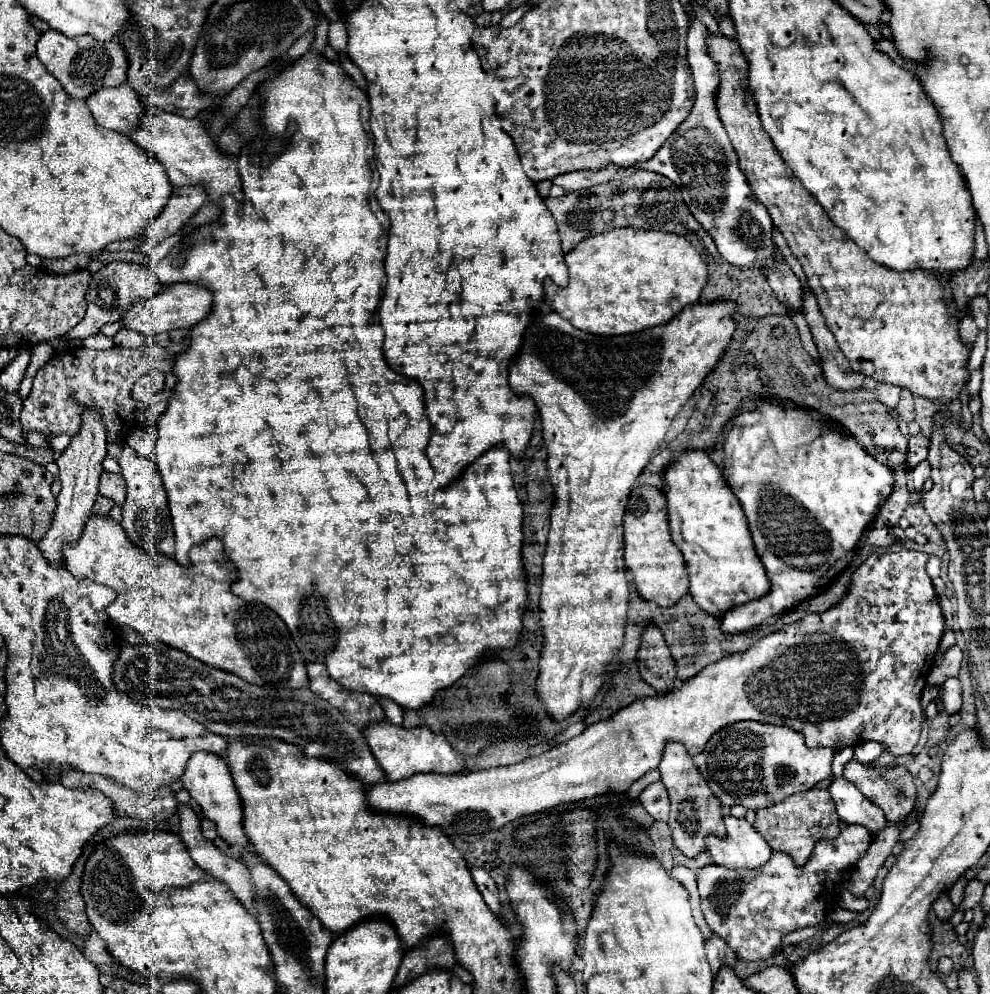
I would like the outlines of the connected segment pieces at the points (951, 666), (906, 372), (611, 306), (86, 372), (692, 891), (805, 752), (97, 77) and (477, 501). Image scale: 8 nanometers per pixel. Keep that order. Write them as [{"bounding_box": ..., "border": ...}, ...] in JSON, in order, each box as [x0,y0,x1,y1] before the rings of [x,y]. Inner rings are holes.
[{"bounding_box":[927,646,963,686],"border":[[[953,646],[945,652],[943,658],[937,658],[933,662],[933,670],[927,674],[927,686],[939,686],[947,678],[959,674],[959,664],[963,658],[963,650],[959,646]]]},{"bounding_box":[707,36,971,404],"border":[[[709,36],[707,42],[709,42],[709,54],[719,64],[721,70],[721,84],[717,94],[719,118],[737,152],[739,166],[747,176],[749,186],[755,192],[757,200],[763,206],[767,206],[773,224],[783,232],[789,248],[793,250],[795,258],[801,262],[807,274],[807,282],[817,296],[821,314],[827,320],[827,326],[833,332],[841,352],[847,356],[847,360],[851,360],[851,368],[855,368],[855,372],[871,376],[877,382],[887,382],[905,388],[913,396],[941,400],[943,404],[959,398],[969,380],[967,362],[969,362],[971,346],[963,344],[961,340],[959,320],[953,318],[953,314],[945,304],[941,282],[925,270],[895,272],[891,268],[879,266],[853,240],[847,240],[847,236],[829,220],[829,216],[815,200],[815,196],[809,194],[795,176],[791,176],[791,172],[783,164],[783,158],[773,146],[771,138],[763,130],[759,112],[755,108],[755,100],[751,96],[751,90],[747,88],[747,60],[739,52],[739,44],[727,36]]]},{"bounding_box":[545,228,707,336],"border":[[[615,228],[611,232],[591,236],[569,254],[565,254],[565,264],[569,268],[569,286],[559,288],[551,280],[545,280],[545,302],[575,328],[599,336],[635,334],[649,326],[653,328],[665,324],[685,306],[695,304],[707,284],[707,264],[703,262],[695,246],[683,236],[667,234],[661,230]]]},{"bounding_box":[21,340,179,444],"border":[[[153,340],[145,348],[121,348],[113,346],[109,350],[89,350],[89,348],[75,348],[63,350],[55,354],[45,366],[41,366],[33,380],[33,390],[29,398],[23,402],[21,410],[21,424],[23,432],[37,430],[43,436],[49,434],[79,434],[81,416],[85,408],[101,408],[103,424],[107,426],[107,442],[123,444],[127,436],[139,426],[135,412],[147,410],[149,404],[135,400],[131,396],[133,384],[147,374],[151,368],[161,368],[163,372],[171,368],[173,358],[179,354],[177,344],[157,342]]]},{"bounding_box":[671,865,713,940],"border":[[[678,865],[672,868],[671,878],[679,882],[688,890],[694,921],[700,929],[704,940],[708,939],[713,932],[707,925],[701,910],[695,872],[687,867]]]},{"bounding_box":[693,722,835,810],"border":[[[739,722],[731,724],[727,728],[721,728],[711,736],[707,742],[707,748],[693,758],[695,766],[707,780],[711,792],[721,800],[723,806],[745,806],[751,810],[769,808],[773,804],[779,804],[791,794],[811,790],[817,782],[831,776],[831,762],[833,762],[835,750],[833,748],[807,748],[803,734],[783,728],[783,726],[771,726],[771,724],[759,724],[759,722]]]},{"bounding_box":[37,30,129,100],"border":[[[47,30],[37,42],[37,58],[75,100],[87,100],[97,90],[107,86],[121,86],[127,80],[129,62],[119,42],[101,42],[91,36],[67,38],[61,32]]]},{"bounding_box":[153,52,529,710],"border":[[[307,52],[279,76],[261,84],[259,92],[265,94],[261,136],[267,142],[265,154],[271,154],[265,156],[269,164],[253,166],[249,162],[249,150],[243,148],[239,156],[239,174],[243,180],[245,202],[237,202],[233,196],[221,196],[217,202],[221,206],[219,220],[203,224],[193,232],[183,266],[173,266],[173,254],[177,252],[177,248],[173,248],[173,252],[153,268],[161,282],[201,284],[215,296],[209,316],[191,328],[189,350],[175,360],[179,382],[165,414],[159,418],[159,440],[155,434],[155,456],[175,530],[175,560],[189,566],[189,550],[195,544],[209,540],[213,534],[221,534],[221,542],[241,574],[241,580],[235,582],[235,594],[247,602],[259,602],[271,608],[287,624],[307,662],[323,662],[329,676],[349,692],[369,692],[371,696],[389,698],[401,708],[417,710],[429,704],[437,690],[445,690],[459,678],[467,676],[481,660],[495,656],[499,650],[515,648],[519,642],[523,630],[521,616],[525,614],[529,600],[527,574],[521,560],[523,506],[513,488],[509,470],[511,456],[507,448],[491,448],[451,484],[451,490],[447,488],[437,494],[427,492],[427,486],[431,484],[431,464],[425,448],[431,436],[431,424],[425,416],[423,388],[387,366],[383,356],[385,334],[377,320],[379,300],[385,286],[383,256],[387,252],[387,236],[383,234],[389,228],[389,220],[375,196],[379,172],[373,162],[369,100],[339,64],[333,64],[315,52]],[[289,122],[297,122],[299,128],[291,142],[283,146]]]}]

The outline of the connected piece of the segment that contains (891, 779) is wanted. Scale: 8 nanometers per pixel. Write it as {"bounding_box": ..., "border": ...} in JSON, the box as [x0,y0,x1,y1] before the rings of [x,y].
{"bounding_box":[843,760,917,824],"border":[[[851,760],[845,766],[843,778],[847,778],[849,782],[853,782],[861,794],[871,800],[875,806],[879,806],[885,814],[885,818],[893,824],[901,824],[905,822],[905,818],[911,814],[911,810],[915,808],[915,798],[917,798],[917,790],[915,790],[915,778],[909,774],[909,770],[905,766],[889,766],[889,768],[871,768],[869,764],[861,764],[857,760]]]}

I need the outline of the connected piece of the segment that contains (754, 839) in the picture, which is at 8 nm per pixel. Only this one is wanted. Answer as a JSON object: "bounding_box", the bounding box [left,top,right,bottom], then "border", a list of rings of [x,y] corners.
{"bounding_box":[707,818,771,868],"border":[[[725,818],[727,838],[709,836],[707,850],[713,856],[715,864],[725,868],[763,868],[771,858],[771,846],[763,840],[763,836],[743,818]]]}

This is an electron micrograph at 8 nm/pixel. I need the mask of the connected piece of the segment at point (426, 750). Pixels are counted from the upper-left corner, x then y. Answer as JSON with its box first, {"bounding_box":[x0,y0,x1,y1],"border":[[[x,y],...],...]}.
{"bounding_box":[365,720,465,780],"border":[[[387,720],[369,724],[365,730],[365,740],[387,774],[387,780],[403,780],[419,772],[439,772],[439,774],[461,774],[465,770],[465,760],[455,752],[443,734],[435,734],[429,728],[403,728],[393,726]]]}

